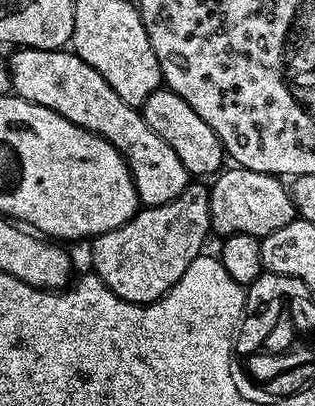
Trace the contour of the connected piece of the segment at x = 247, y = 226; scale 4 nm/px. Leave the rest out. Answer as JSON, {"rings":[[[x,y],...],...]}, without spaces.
{"rings":[[[225,168],[212,179],[209,186],[211,196],[211,230],[214,235],[246,234],[262,239],[279,228],[287,228],[298,217],[293,206],[293,196],[276,174],[251,172],[240,168]]]}

